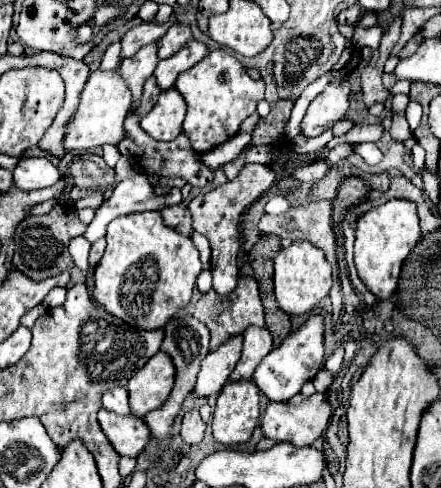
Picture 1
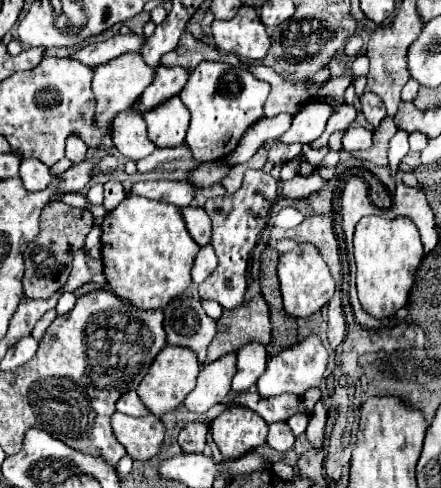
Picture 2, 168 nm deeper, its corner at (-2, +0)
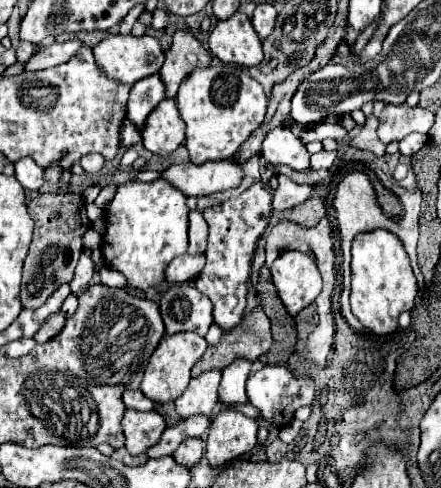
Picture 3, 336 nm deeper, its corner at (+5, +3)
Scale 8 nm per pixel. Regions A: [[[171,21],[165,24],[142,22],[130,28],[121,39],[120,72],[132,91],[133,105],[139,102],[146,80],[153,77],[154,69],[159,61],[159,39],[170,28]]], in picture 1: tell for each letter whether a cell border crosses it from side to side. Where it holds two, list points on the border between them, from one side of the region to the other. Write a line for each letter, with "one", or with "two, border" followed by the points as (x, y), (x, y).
A: two, border (158, 41), (154, 40), (142, 45), (132, 55), (122, 60)

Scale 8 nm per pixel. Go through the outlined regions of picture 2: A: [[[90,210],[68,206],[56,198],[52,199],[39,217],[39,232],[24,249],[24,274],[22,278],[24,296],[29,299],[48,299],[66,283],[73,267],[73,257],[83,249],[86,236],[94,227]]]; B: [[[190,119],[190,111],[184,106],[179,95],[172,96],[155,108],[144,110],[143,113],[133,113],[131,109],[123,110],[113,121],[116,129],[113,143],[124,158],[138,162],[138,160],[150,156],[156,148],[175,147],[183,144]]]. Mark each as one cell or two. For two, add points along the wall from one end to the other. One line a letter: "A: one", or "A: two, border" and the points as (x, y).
A: one
B: two, border (142, 113), (147, 137), (157, 147)

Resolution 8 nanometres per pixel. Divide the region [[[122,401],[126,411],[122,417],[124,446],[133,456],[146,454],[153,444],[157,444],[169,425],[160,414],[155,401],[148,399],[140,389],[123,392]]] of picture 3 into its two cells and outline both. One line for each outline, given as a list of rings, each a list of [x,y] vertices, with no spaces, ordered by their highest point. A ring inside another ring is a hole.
[[[140,389],[126,390],[123,392],[122,401],[125,403],[126,409],[135,411],[152,411],[157,409],[158,405],[155,401],[148,399]]]
[[[126,409],[122,417],[125,449],[133,456],[146,454],[153,444],[160,441],[168,425],[159,409],[145,412]]]

